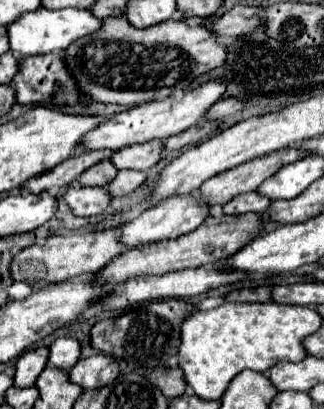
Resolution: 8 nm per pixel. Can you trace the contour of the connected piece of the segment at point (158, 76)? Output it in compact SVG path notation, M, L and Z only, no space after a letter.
M125 16L121 18L105 18L99 32L85 36L69 46L65 52L67 66L77 80L79 88L95 102L113 102L113 104L125 104L135 106L151 100L163 100L169 96L171 88L187 88L193 80L199 76L211 72L213 68L221 66L227 58L227 46L217 42L217 34L209 30L207 26L189 26L185 20L167 20L157 26L149 28L135 28L129 24Z

